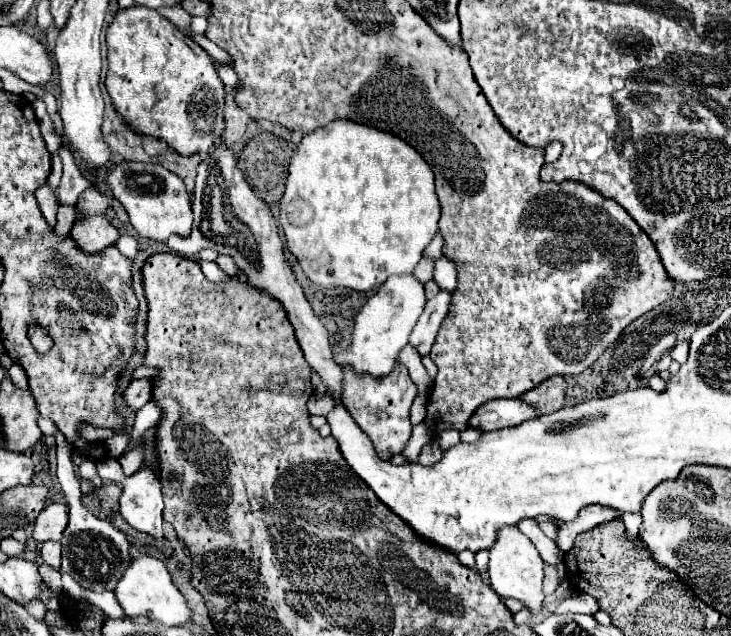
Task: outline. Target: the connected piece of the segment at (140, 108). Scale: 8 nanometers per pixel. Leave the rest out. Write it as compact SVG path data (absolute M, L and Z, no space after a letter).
M131 6L117 12L107 28L105 40L109 60L105 88L117 112L129 120L135 132L157 136L183 156L207 152L221 138L225 128L223 82L211 56L193 38L183 34L171 20L161 16L157 10L147 10L145 6Z

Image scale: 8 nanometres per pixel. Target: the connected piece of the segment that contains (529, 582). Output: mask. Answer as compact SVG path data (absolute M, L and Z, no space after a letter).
M503 526L499 530L491 550L489 550L489 570L491 578L491 588L501 596L501 598L517 598L525 604L529 612L539 612L541 602L543 602L543 592L541 592L541 582L543 582L543 560L533 546L533 542L517 528L517 526Z

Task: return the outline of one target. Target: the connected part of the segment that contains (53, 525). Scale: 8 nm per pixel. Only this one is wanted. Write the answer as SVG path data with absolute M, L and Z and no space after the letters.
M51 502L37 516L33 526L33 540L61 540L61 534L69 522L69 506L63 502Z

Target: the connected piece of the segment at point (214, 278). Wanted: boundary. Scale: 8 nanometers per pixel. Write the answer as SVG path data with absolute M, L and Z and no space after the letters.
M199 262L201 264L201 270L203 270L203 274L207 276L207 280L211 280L211 282L229 282L231 280L231 276L229 274L225 274L215 262Z

